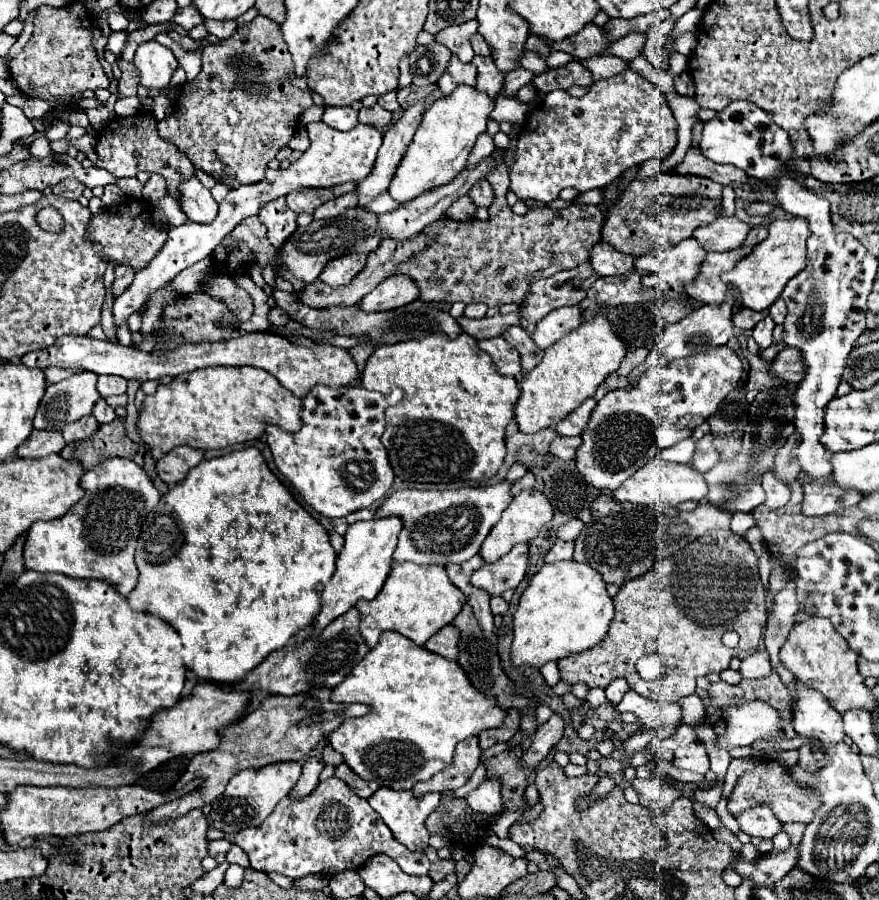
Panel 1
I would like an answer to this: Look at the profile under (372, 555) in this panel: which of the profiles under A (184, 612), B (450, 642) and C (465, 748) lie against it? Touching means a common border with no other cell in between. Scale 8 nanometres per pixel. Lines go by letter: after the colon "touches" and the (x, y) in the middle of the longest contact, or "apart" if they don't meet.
A: touches (323, 588)
B: apart
C: apart

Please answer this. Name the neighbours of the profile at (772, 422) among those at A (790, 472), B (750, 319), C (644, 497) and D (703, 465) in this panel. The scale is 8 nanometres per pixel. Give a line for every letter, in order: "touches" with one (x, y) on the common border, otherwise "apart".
A: touches (777, 451)
B: apart
C: touches (706, 483)
D: touches (712, 468)

